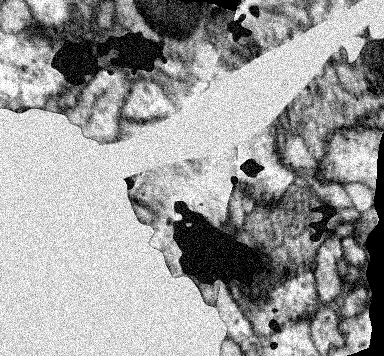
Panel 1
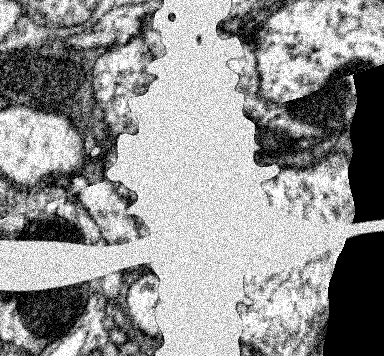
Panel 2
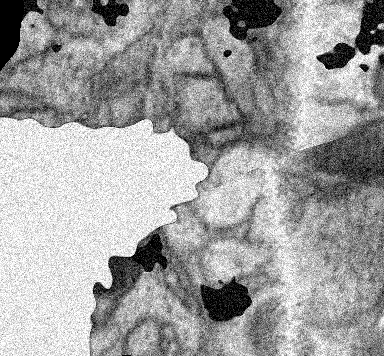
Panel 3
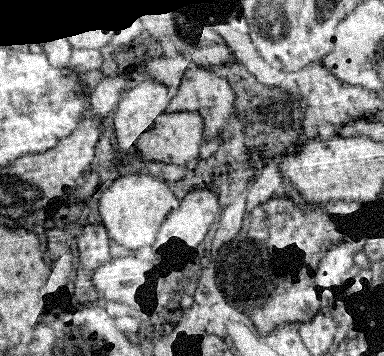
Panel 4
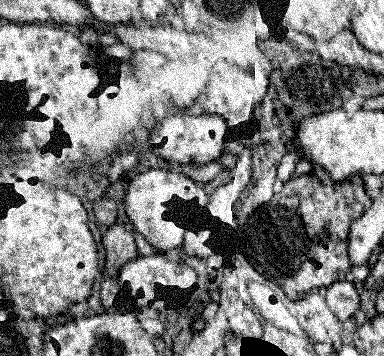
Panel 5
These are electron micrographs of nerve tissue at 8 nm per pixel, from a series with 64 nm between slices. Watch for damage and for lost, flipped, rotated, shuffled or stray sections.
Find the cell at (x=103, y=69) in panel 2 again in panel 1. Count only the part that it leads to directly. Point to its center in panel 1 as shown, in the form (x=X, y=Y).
(x=149, y=101)

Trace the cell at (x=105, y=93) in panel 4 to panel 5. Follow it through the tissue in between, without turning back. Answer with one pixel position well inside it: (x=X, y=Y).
(x=144, y=62)

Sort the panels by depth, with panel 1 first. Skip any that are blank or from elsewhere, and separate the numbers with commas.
1, 3, 4, 5, 2

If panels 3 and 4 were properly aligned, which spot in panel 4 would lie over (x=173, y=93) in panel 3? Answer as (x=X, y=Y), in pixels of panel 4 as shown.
(x=212, y=126)

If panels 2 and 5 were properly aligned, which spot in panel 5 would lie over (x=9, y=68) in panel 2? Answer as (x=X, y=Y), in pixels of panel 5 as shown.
(x=358, y=75)

